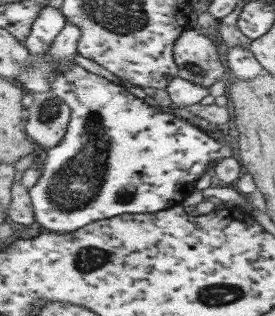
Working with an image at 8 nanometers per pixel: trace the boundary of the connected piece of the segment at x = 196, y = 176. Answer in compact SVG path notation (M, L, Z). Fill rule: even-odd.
M79 65L65 66L61 74L55 74L50 88L53 89L59 97L62 97L63 101L67 101L69 107L72 109L72 118L69 122L65 139L63 139L57 147L46 149L47 157L44 160L41 174L38 177L37 183L35 183L29 191L31 198L33 198L33 206L35 206L35 221L41 225L41 228L45 228L45 231L57 233L75 232L96 221L111 219L111 217L121 214L155 213L179 206L196 190L195 184L201 179L203 173L207 173L207 167L215 167L217 163L219 163L219 160L231 156L231 147L229 147L228 143L221 145L217 139L215 140L213 137L209 137L205 129L202 130L197 124L191 124L187 122L186 119L180 118L173 114L173 112L163 109L162 107L159 111L154 106L148 105L143 99L139 99L137 95L133 95L131 91L127 91L123 85L116 85L114 81L91 73Z

